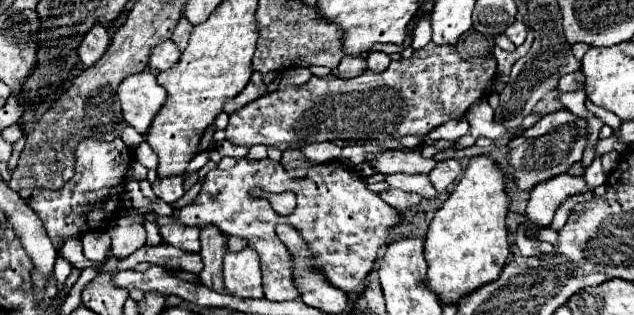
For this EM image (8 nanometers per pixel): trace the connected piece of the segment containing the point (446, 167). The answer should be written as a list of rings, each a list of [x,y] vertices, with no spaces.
[[[446,158],[446,160],[440,160],[438,166],[432,170],[430,180],[438,192],[444,192],[450,184],[454,184],[458,180],[460,174],[462,174],[460,164],[454,158]]]

